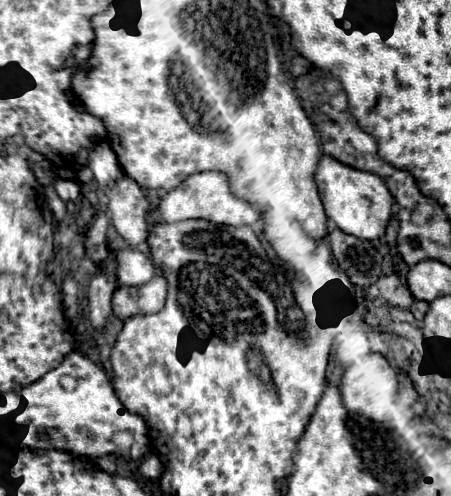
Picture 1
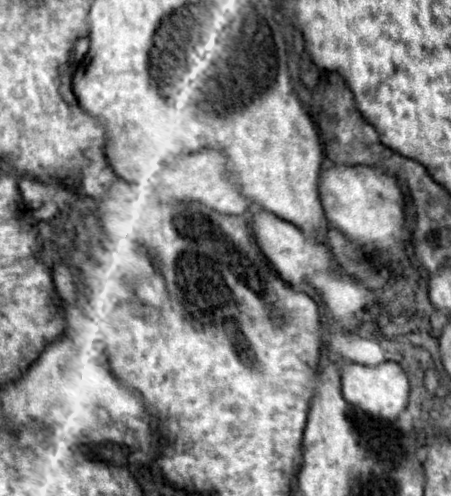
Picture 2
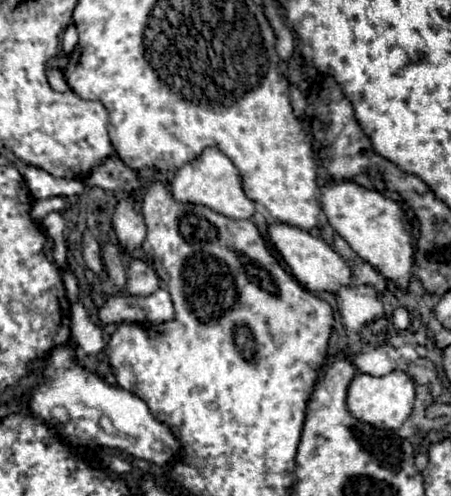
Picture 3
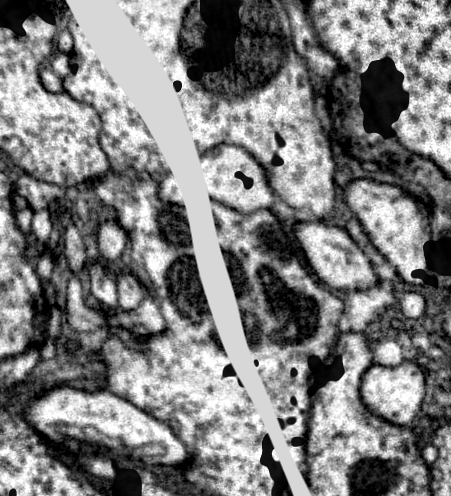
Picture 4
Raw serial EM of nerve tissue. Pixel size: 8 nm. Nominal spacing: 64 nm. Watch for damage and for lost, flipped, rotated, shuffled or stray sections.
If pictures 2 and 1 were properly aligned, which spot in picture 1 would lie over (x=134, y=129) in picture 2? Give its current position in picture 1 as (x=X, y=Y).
(x=149, y=137)

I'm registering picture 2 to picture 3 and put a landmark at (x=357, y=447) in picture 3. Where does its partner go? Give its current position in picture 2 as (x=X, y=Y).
(x=357, y=438)

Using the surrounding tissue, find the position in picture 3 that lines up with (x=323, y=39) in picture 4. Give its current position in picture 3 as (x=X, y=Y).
(x=306, y=45)

